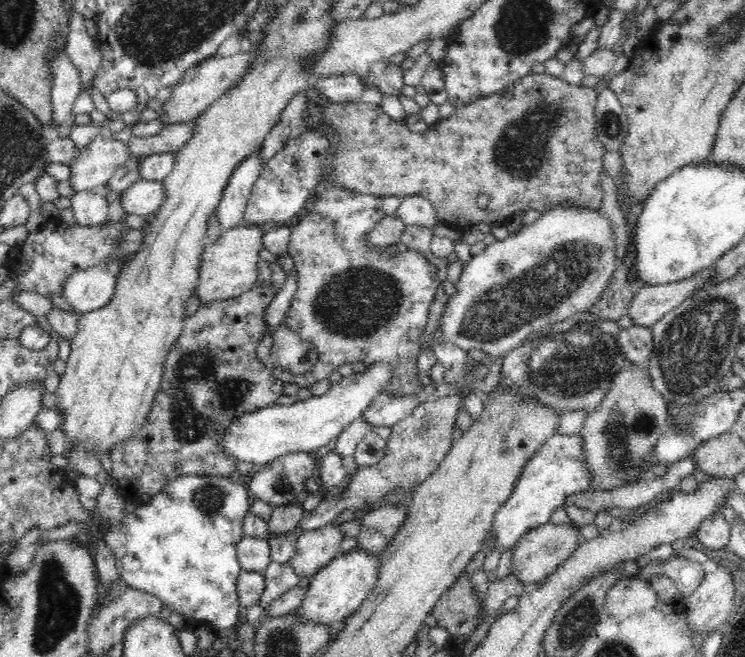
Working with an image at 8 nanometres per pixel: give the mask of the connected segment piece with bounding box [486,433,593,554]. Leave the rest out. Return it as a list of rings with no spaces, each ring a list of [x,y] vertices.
[[[554,433],[548,440],[530,456],[526,466],[522,468],[519,482],[516,482],[514,492],[504,502],[504,506],[494,514],[494,524],[488,530],[486,538],[494,531],[496,536],[494,549],[502,554],[510,549],[525,532],[538,525],[551,521],[554,510],[566,506],[566,498],[591,489],[591,474],[584,463],[584,449],[582,449],[582,433],[560,435]]]

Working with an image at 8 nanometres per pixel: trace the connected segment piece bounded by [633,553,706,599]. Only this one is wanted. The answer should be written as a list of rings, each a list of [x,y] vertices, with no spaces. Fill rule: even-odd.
[[[681,553],[678,557],[666,560],[662,564],[648,564],[639,568],[633,578],[649,581],[654,575],[670,577],[682,593],[682,598],[687,599],[702,584],[706,572],[702,564],[686,558]]]

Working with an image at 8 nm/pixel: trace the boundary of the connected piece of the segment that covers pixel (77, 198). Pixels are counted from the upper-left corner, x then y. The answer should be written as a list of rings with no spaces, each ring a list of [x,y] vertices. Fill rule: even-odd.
[[[102,191],[75,192],[71,200],[71,209],[78,225],[102,225],[106,221],[109,202]]]

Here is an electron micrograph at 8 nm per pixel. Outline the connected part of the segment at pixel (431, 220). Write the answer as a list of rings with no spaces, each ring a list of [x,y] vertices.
[[[417,195],[402,199],[396,216],[407,226],[414,225],[432,230],[435,226],[442,224],[437,218],[437,213],[432,204],[426,198]]]

